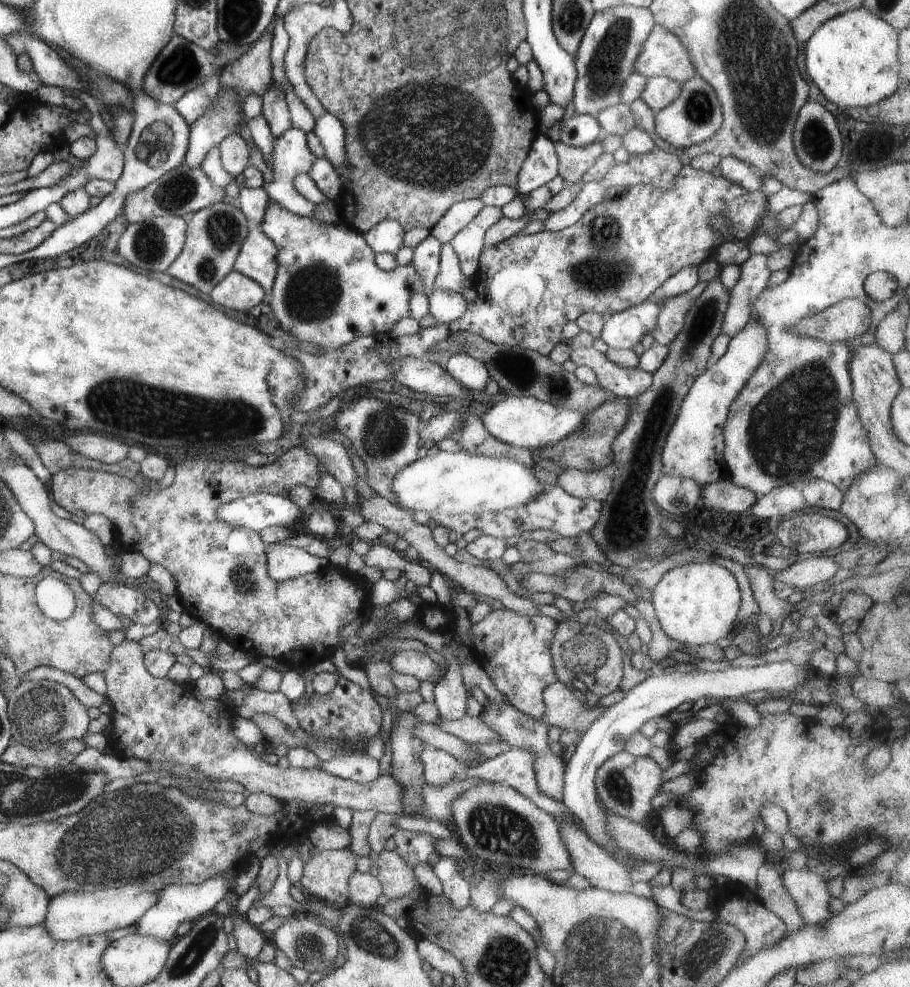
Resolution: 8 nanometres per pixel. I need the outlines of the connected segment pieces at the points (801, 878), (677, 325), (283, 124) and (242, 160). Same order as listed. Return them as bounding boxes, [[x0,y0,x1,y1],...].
[[782,867,832,924],[647,281,707,345],[261,80,291,138],[218,133,249,176]]

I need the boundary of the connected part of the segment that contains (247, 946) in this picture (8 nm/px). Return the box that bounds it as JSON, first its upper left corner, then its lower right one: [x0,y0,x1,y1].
[232,916,269,962]

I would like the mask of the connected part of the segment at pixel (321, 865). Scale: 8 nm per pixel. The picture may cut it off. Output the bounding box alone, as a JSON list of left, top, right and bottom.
[298,848,355,907]

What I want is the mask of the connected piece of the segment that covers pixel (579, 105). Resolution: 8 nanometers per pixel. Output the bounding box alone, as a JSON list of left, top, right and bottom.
[572,6,654,116]

